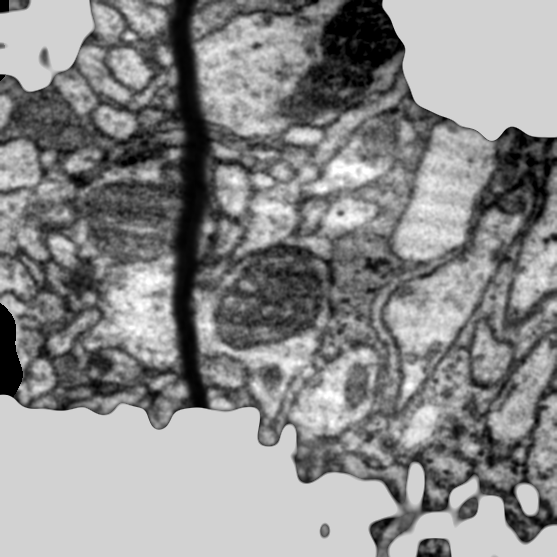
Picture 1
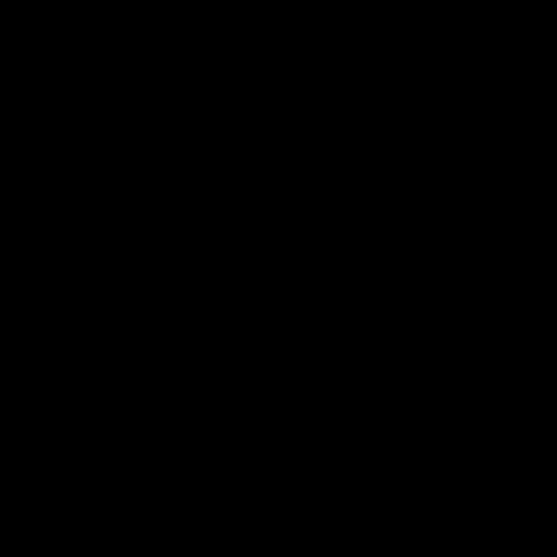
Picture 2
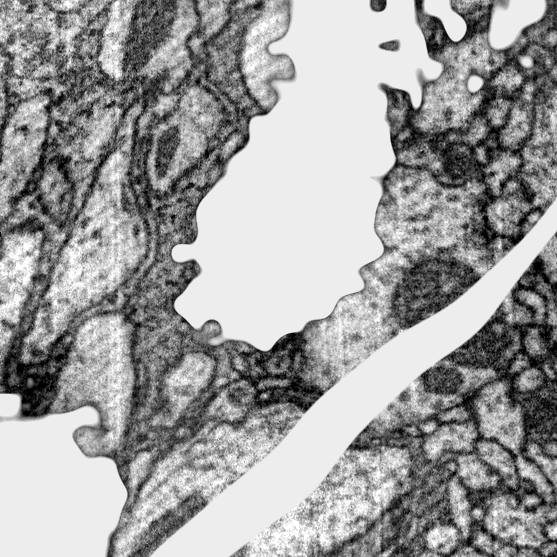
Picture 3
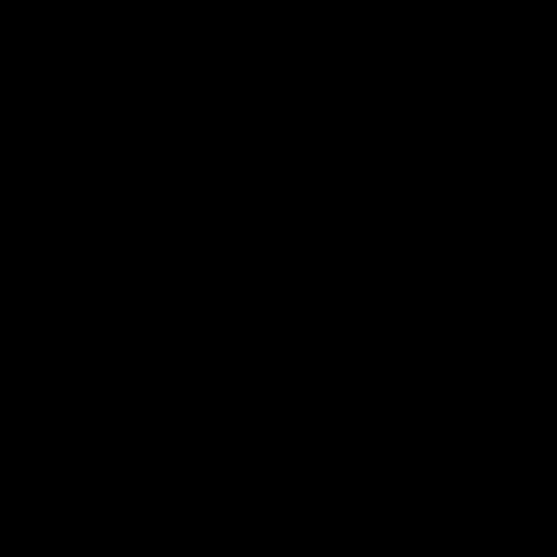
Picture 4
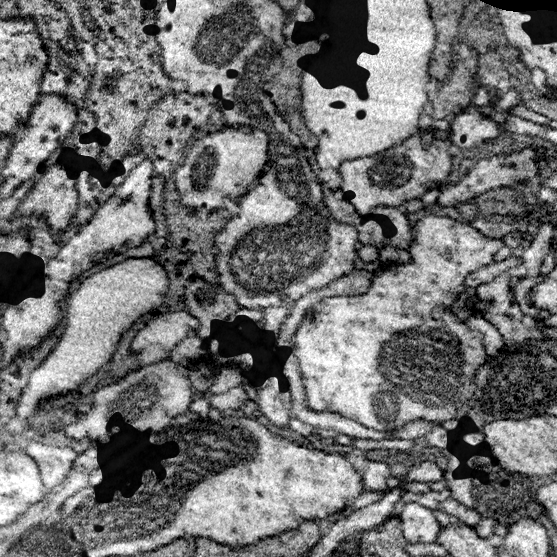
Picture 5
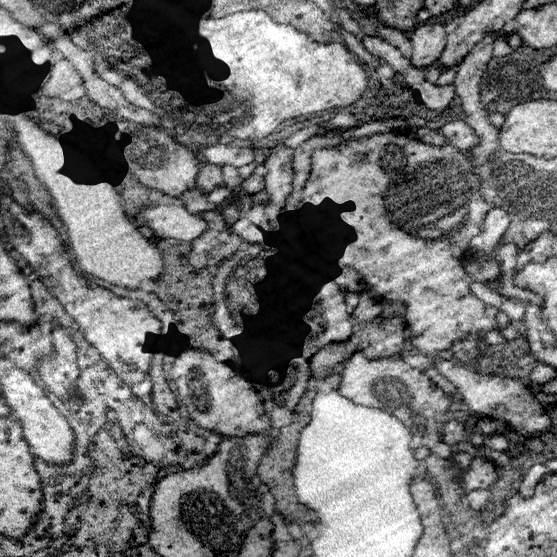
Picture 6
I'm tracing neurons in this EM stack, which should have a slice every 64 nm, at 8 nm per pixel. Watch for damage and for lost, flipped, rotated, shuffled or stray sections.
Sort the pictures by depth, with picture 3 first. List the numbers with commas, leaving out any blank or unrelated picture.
3, 1, 6, 5

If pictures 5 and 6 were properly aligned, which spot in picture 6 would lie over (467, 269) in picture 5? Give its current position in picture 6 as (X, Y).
(465, 298)

